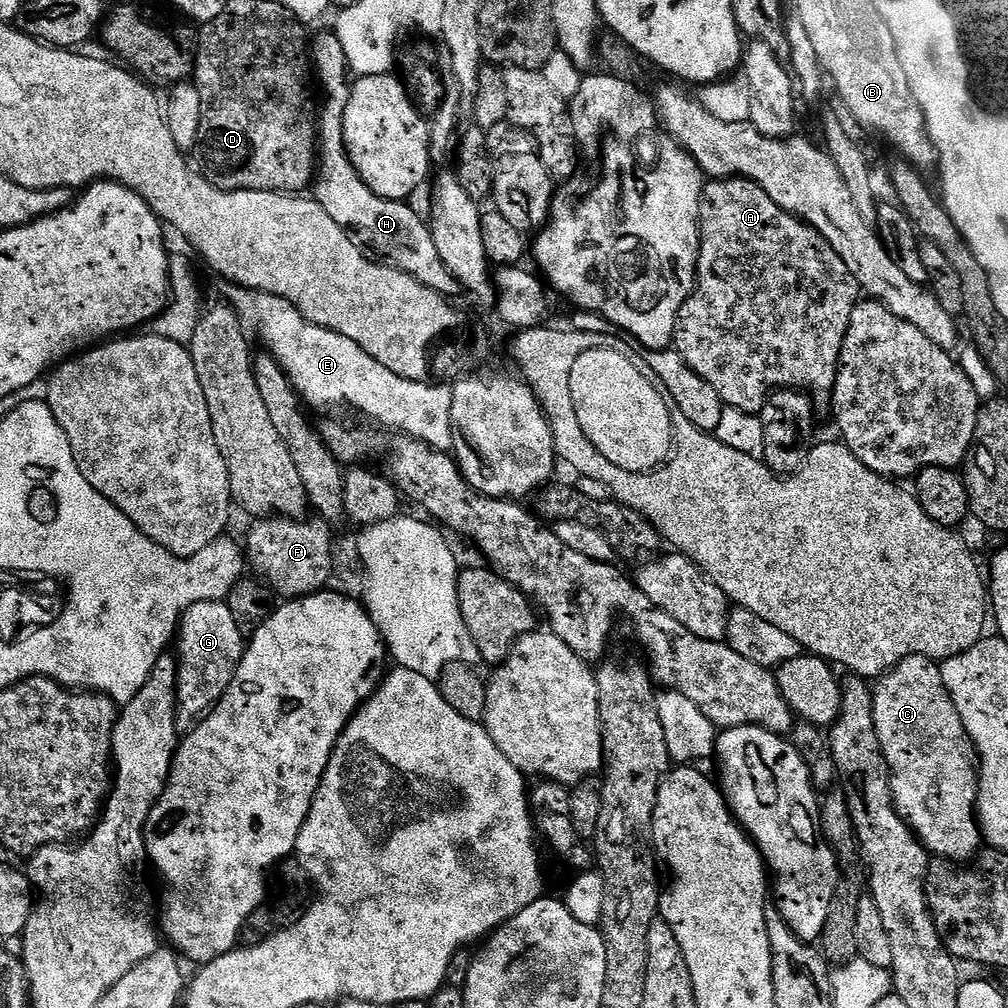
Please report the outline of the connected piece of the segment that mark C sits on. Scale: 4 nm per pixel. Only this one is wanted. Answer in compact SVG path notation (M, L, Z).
M911 656L893 668L875 685L872 701L874 726L888 763L892 781L892 801L905 824L916 833L933 857L945 862L968 862L982 845L978 819L980 773L976 748L958 714L958 706L942 682L940 664L929 656Z

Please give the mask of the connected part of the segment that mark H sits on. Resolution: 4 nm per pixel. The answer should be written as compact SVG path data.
M339 127L328 128L325 132L323 129L315 188L314 199L336 222L347 228L369 253L375 254L383 263L418 278L426 287L445 298L461 295L460 282L444 264L444 259L438 254L438 246L434 246L429 221L425 217L423 220L411 208L411 203L387 200L370 188L348 157L348 149L344 147L344 133Z

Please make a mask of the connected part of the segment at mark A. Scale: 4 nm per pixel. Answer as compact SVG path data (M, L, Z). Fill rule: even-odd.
M716 178L711 181L705 187L704 195L702 197L702 203L700 206L700 254L703 263L708 263L708 269L703 269L702 275L699 277L698 283L692 293L689 296L688 301L685 302L683 310L680 311L680 319L678 321L678 351L681 356L684 357L684 361L692 369L698 373L702 378L706 378L706 382L710 382L710 386L714 386L714 390L718 390L718 394L724 399L725 405L730 408L737 408L740 411L760 414L764 411L764 405L767 404L769 396L777 390L803 390L809 394L817 394L816 392L828 392L831 393L836 386L836 376L838 373L838 365L840 362L840 355L844 349L844 340L848 337L848 327L850 326L850 318L854 314L857 304L862 299L862 289L860 283L856 281L855 276L848 270L848 265L839 256L838 253L832 249L832 243L822 235L817 228L813 228L812 225L806 223L800 217L796 216L792 212L782 210L774 202L774 198L770 198L766 194L766 190L762 190L762 186L758 186L753 180L745 180L743 178Z

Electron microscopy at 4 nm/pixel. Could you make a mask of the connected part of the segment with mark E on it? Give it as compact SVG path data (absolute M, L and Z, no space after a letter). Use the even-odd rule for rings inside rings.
M239 286L229 287L227 303L235 308L240 319L253 333L260 335L260 340L265 344L267 351L276 357L292 379L296 391L300 393L305 401L312 404L345 404L372 420L377 420L385 429L397 428L397 433L410 436L416 440L422 440L437 448L439 452L451 453L457 442L456 426L452 422L452 388L439 388L436 382L425 382L422 380L407 380L394 370L382 366L362 346L350 342L350 338L342 338L342 334L326 330L314 322L310 322L298 311L286 298L271 296L265 292L253 292L251 288Z

